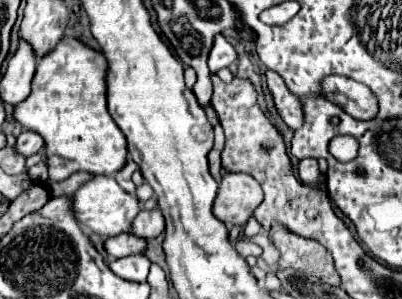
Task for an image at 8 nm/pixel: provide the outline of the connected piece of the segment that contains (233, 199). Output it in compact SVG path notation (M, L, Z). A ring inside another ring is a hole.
M227 172L221 178L213 214L225 224L243 226L251 218L253 210L261 204L261 200L263 190L255 182L255 178L241 172Z

